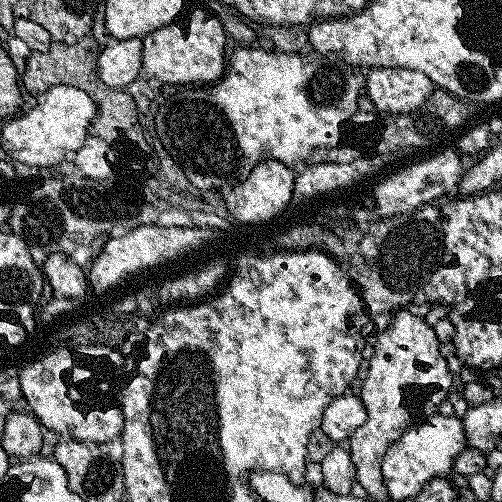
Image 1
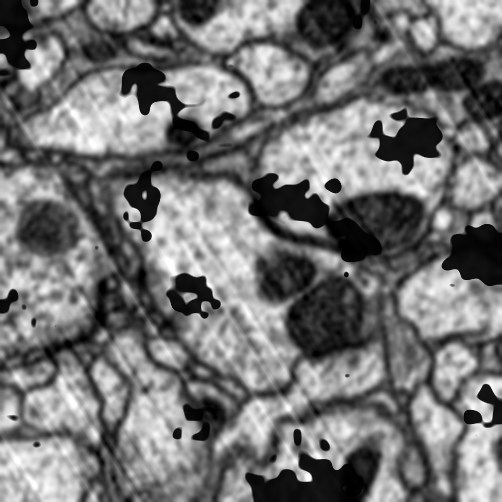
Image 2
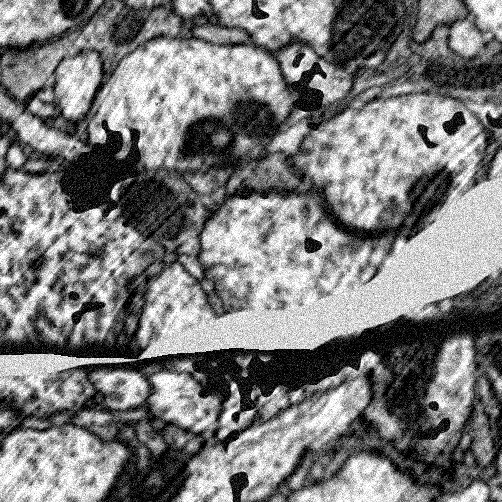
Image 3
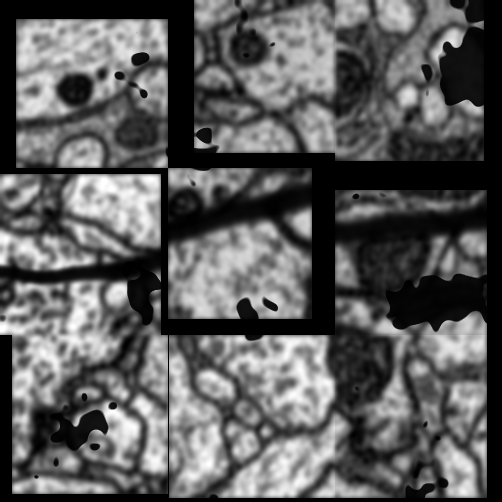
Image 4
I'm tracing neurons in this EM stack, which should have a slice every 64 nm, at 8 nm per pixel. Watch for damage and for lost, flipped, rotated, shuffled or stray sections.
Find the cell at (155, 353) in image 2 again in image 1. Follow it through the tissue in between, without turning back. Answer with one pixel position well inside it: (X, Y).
(343, 416)

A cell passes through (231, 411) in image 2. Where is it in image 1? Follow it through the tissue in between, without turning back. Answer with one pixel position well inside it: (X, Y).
(339, 469)

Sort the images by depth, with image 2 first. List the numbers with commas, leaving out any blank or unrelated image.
2, 4, 3, 1

